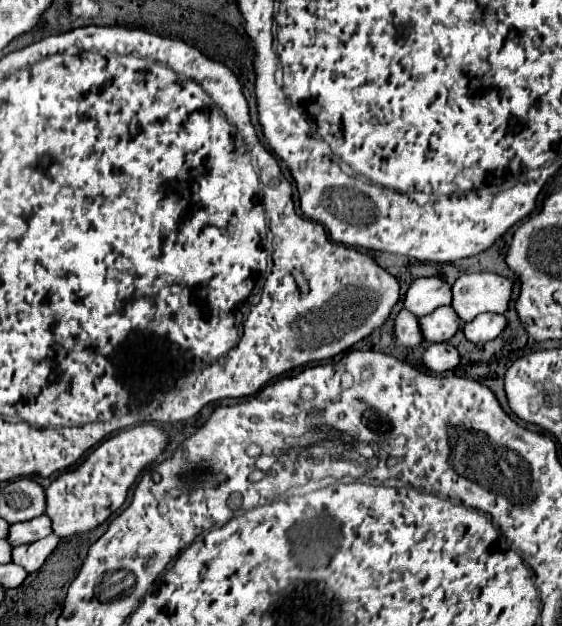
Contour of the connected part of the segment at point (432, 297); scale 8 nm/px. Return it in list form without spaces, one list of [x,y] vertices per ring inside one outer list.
[[[438,277],[412,281],[404,297],[404,307],[412,311],[416,317],[424,317],[434,309],[450,303],[452,303],[452,287]]]

